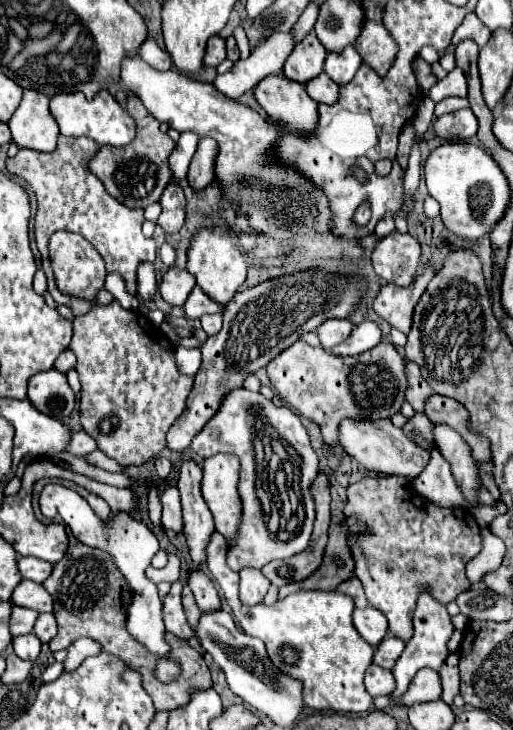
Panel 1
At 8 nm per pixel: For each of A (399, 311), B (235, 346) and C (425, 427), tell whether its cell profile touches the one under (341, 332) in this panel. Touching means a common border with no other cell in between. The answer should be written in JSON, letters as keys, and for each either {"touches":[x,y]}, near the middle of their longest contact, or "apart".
{"A":"apart","B":{"touches":[332,317]},"C":"apart"}

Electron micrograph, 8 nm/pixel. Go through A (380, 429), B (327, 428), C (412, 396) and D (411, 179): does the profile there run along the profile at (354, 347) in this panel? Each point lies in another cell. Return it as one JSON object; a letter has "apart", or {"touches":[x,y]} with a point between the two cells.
{"A":"apart","B":{"touches":[354,355]},"C":"apart","D":"apart"}

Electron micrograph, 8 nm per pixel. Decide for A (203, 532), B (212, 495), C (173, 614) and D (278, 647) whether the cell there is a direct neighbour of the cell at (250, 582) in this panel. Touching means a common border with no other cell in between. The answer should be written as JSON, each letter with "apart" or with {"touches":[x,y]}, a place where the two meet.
{"A":"apart","B":"apart","C":"apart","D":{"touches":[238,594]}}

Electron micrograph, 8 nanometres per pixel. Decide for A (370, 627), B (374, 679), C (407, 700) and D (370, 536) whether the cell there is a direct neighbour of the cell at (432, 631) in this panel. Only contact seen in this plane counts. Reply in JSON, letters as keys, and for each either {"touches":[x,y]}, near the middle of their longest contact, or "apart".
{"A":"apart","B":{"touches":[394,680]},"C":{"touches":[413,678]},"D":{"touches":[416,605]}}

